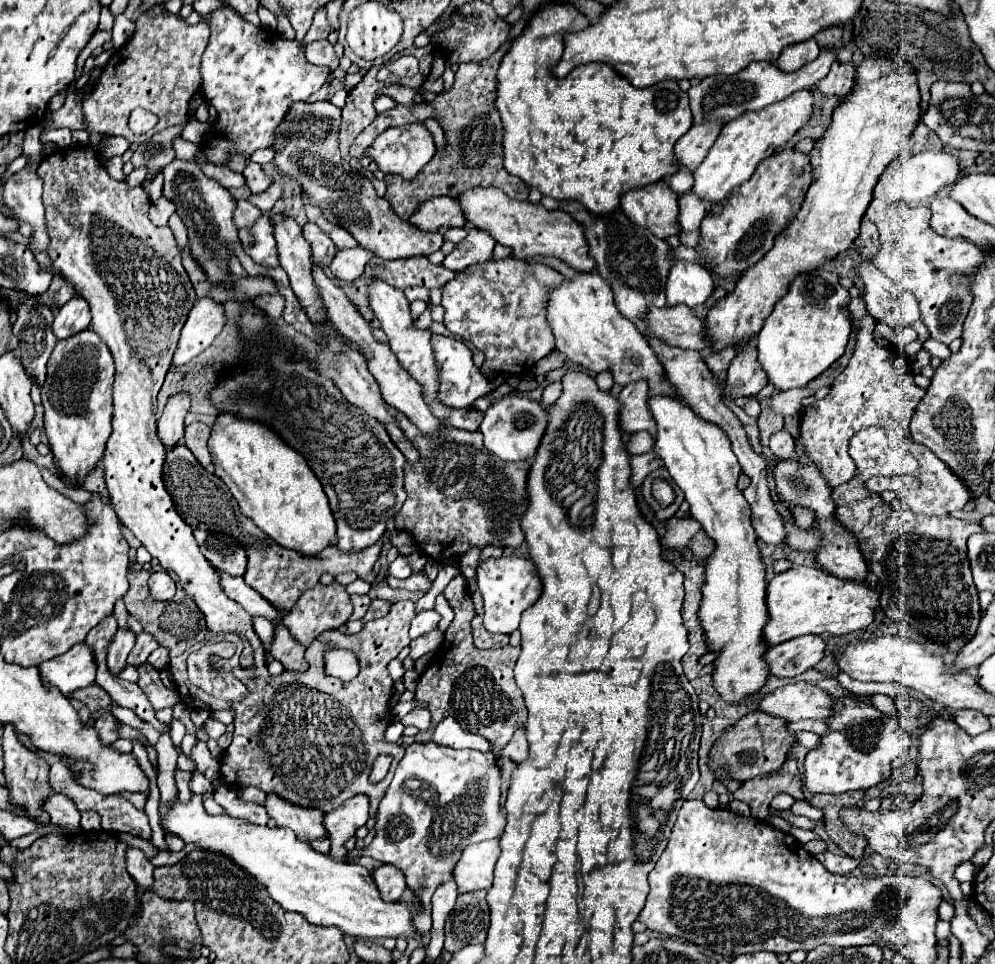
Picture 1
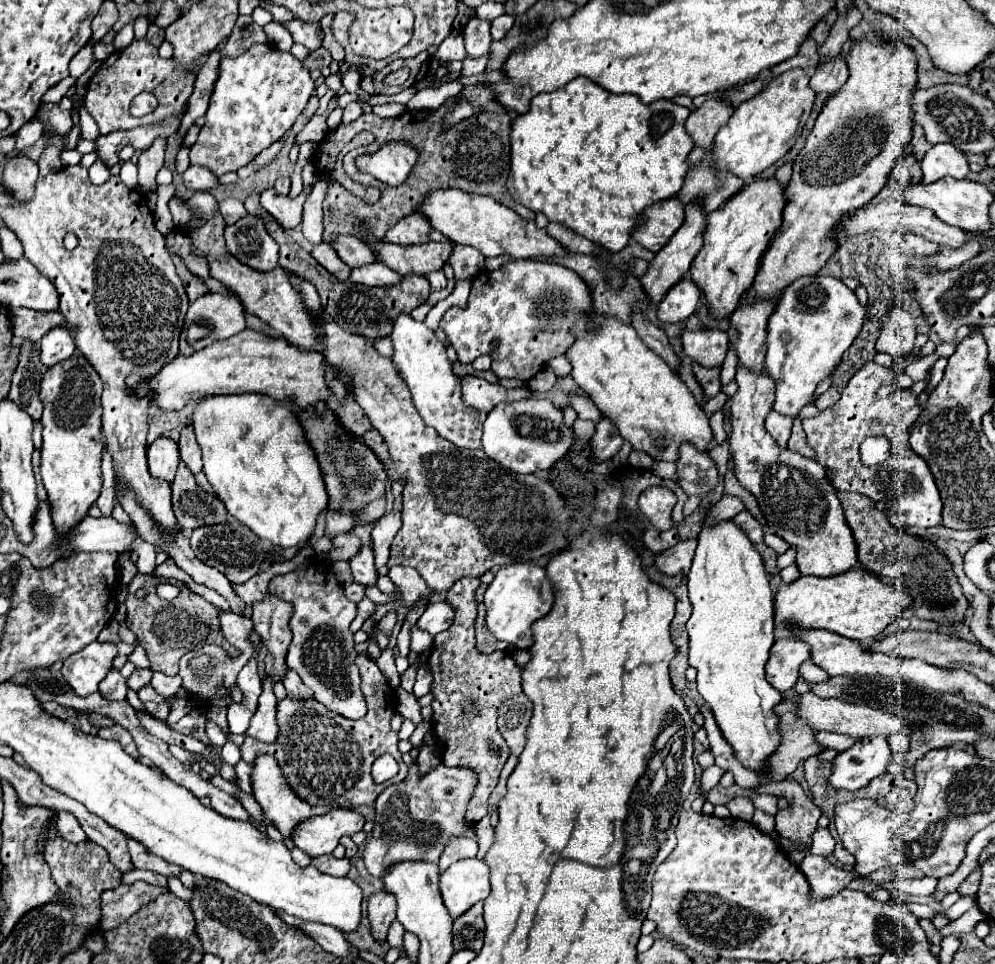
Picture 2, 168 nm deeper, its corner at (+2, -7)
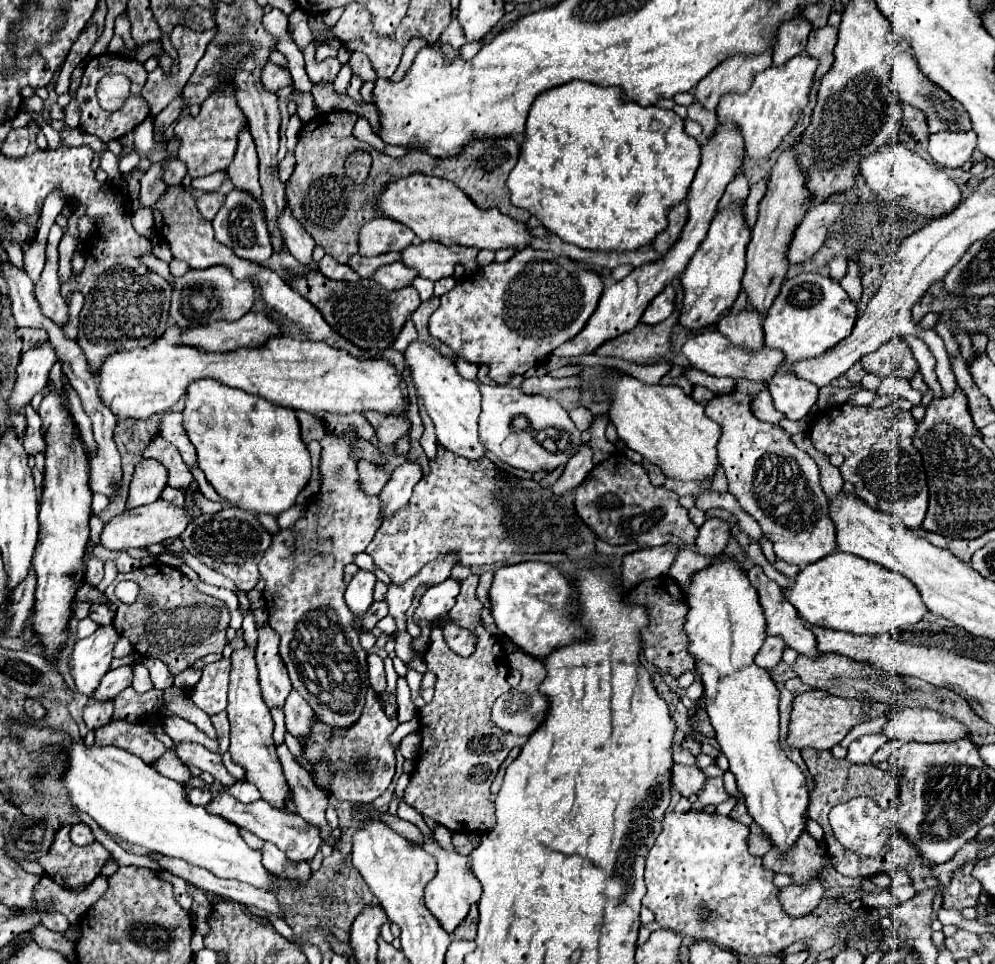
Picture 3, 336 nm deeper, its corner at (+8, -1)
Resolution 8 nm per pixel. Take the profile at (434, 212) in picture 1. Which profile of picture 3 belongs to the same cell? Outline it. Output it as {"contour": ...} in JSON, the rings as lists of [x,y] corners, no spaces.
{"contour":[[[373,218],[359,232],[359,254],[369,258],[385,252],[403,252],[413,242],[413,238],[413,232],[409,232],[405,224]]]}

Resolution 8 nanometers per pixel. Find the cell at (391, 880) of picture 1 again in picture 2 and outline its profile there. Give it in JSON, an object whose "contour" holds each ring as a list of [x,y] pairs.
{"contour":[[[379,890],[367,900],[367,914],[371,922],[373,936],[383,942],[387,938],[389,924],[395,920],[395,894],[387,894],[387,890]]]}

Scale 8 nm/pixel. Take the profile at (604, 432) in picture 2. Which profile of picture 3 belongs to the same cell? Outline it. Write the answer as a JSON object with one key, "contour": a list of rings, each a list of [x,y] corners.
{"contour":[[[583,444],[581,446],[581,452],[577,452],[565,466],[561,478],[551,486],[553,494],[555,496],[563,496],[565,492],[573,490],[575,486],[579,486],[585,476],[589,474],[589,470],[593,468],[593,462],[591,462],[591,454],[589,454],[589,444]]]}

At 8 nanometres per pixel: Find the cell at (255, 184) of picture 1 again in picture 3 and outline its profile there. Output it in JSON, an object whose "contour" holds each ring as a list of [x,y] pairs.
{"contour":[[[285,208],[285,212],[281,214],[277,226],[281,228],[281,234],[285,236],[285,246],[287,250],[301,262],[301,264],[309,264],[311,256],[313,256],[313,248],[315,248],[315,240],[301,228],[301,224],[297,224],[297,220],[293,220],[289,208]]]}

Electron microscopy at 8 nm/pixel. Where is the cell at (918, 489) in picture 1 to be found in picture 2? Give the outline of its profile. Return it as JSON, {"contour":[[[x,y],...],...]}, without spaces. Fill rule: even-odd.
{"contour":[[[865,362],[843,388],[839,402],[825,408],[815,418],[805,418],[803,428],[807,434],[807,444],[815,450],[815,460],[827,468],[829,482],[833,488],[837,488],[837,492],[859,492],[875,502],[885,500],[893,512],[905,516],[907,526],[931,528],[941,524],[943,502],[927,462],[923,462],[923,458],[917,456],[909,446],[909,428],[921,412],[917,394],[907,388],[891,392],[885,396],[885,400],[877,396],[879,388],[891,386],[895,378],[897,374],[891,368]],[[867,436],[887,436],[891,440],[893,456],[885,466],[885,472],[883,466],[879,472],[861,466],[859,444]]]}

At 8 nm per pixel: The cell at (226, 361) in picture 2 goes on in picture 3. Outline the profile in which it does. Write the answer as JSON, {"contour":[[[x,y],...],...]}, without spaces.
{"contour":[[[247,312],[235,322],[217,320],[215,324],[197,328],[173,326],[145,348],[135,348],[129,352],[123,350],[105,356],[97,374],[99,398],[107,408],[111,408],[117,420],[147,420],[153,414],[165,412],[187,392],[187,384],[201,378],[213,378],[221,384],[263,396],[279,406],[305,410],[309,414],[351,414],[375,410],[381,414],[401,416],[407,410],[407,396],[399,386],[401,378],[391,362],[381,358],[363,360],[325,342],[283,336],[281,326],[263,312]]]}

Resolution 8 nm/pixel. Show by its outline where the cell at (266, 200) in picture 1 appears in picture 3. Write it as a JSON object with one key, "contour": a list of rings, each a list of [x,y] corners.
{"contour":[[[287,154],[287,156],[281,160],[281,164],[279,164],[279,178],[281,178],[283,182],[287,182],[287,180],[291,178],[291,174],[293,174],[293,168],[295,168],[295,156],[293,156],[293,154]]]}

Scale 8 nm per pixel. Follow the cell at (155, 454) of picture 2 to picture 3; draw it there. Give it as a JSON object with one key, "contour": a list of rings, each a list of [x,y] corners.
{"contour":[[[141,460],[131,480],[125,510],[133,510],[157,500],[167,484],[167,472],[155,460]]]}

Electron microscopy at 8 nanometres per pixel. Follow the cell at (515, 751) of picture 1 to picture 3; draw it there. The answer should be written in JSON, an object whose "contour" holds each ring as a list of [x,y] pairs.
{"contour":[[[513,652],[507,656],[509,666],[521,670],[523,678],[519,682],[519,686],[515,686],[513,690],[509,690],[505,696],[501,696],[495,706],[493,706],[493,722],[503,728],[505,732],[511,734],[519,734],[519,736],[529,736],[533,734],[545,720],[547,710],[549,710],[549,700],[545,694],[539,692],[539,684],[545,680],[545,666],[541,660],[525,654],[525,652]]]}

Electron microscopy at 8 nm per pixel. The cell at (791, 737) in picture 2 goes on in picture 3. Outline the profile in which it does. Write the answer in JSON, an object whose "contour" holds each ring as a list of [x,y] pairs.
{"contour":[[[811,690],[805,694],[799,694],[793,702],[793,710],[791,710],[791,722],[789,722],[789,746],[793,748],[815,748],[815,750],[831,750],[835,744],[839,744],[845,734],[861,724],[861,722],[869,722],[877,716],[883,716],[885,712],[889,712],[889,704],[885,706],[885,702],[877,702],[877,700],[847,700],[847,698],[837,698],[827,694],[825,690]]]}

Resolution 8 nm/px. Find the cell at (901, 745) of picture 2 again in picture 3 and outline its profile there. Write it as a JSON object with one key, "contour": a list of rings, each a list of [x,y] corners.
{"contour":[[[889,740],[889,742],[887,742],[887,744],[885,744],[885,746],[883,746],[883,748],[881,748],[881,750],[879,750],[875,756],[873,756],[871,764],[873,764],[873,766],[877,766],[879,762],[889,760],[889,756],[891,756],[891,754],[893,754],[897,748],[899,748],[899,744],[897,744],[895,740]]]}

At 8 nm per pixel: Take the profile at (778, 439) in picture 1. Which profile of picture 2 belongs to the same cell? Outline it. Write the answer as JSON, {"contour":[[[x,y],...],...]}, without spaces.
{"contour":[[[775,410],[769,412],[767,420],[765,420],[765,428],[767,432],[775,438],[775,442],[781,446],[781,448],[787,448],[787,440],[791,436],[791,424],[793,424],[793,418],[787,418]]]}

